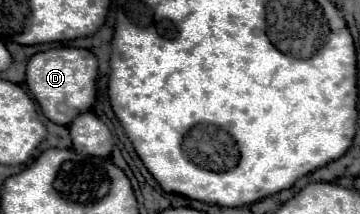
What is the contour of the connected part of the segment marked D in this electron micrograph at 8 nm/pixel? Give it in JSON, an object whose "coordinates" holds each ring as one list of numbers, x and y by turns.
{"coordinates":[[59,46,45,52,37,52,27,62,25,83,32,96,39,102,43,114,55,122,67,126,77,114,87,112,95,100,95,76,97,58,91,50]]}

